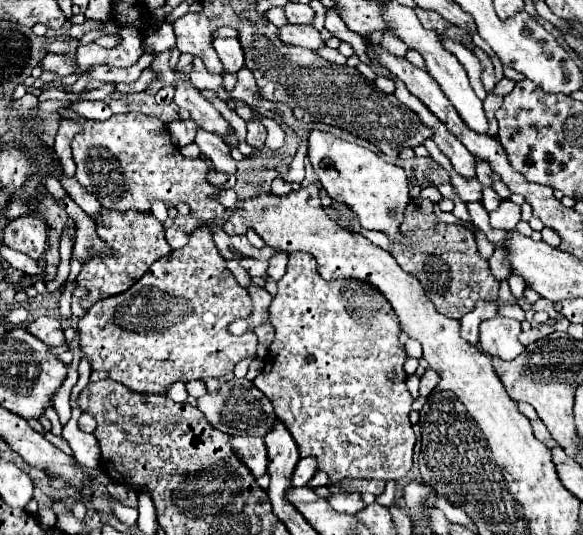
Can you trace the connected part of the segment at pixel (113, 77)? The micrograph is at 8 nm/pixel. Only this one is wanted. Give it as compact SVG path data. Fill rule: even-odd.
M141 55L139 61L131 67L109 67L109 65L99 65L99 67L93 67L89 73L93 79L99 79L99 81L105 81L105 83L135 83L141 75L143 69L149 67L149 63L153 61L153 55Z

